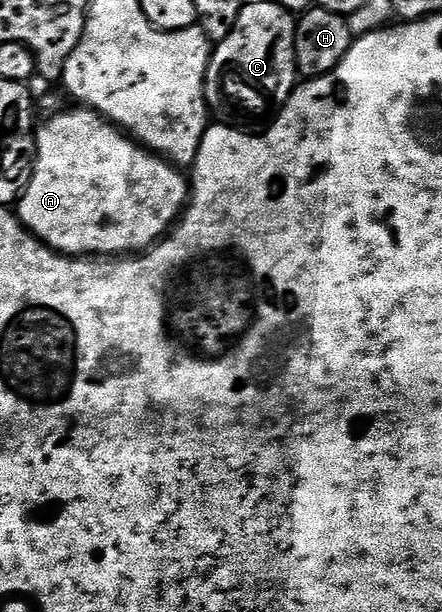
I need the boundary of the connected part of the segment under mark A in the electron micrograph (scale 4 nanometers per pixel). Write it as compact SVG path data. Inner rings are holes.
M74 106L74 109L63 110L53 113L46 121L41 121L37 129L38 137L38 159L34 161L34 173L32 182L26 187L26 192L21 200L16 204L16 215L22 221L22 225L31 232L34 237L43 244L47 244L56 252L61 252L63 256L73 256L75 258L86 258L91 254L113 254L115 257L122 258L127 254L142 254L154 247L159 240L165 237L166 233L178 223L190 195L190 184L182 177L183 169L170 163L169 160L152 152L148 148L142 147L116 124L110 123L105 116L94 111L93 108L85 106Z

